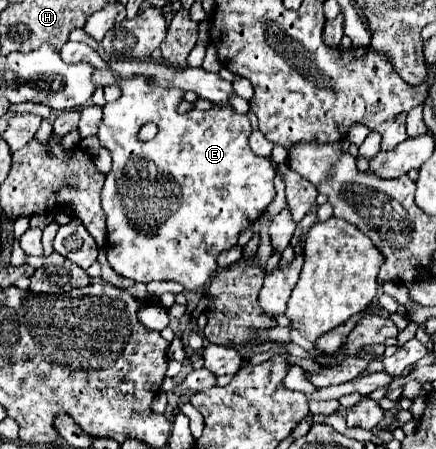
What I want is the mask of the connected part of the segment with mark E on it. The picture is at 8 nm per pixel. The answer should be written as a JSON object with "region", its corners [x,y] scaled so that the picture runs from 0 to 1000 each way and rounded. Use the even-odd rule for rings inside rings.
{"region":[[[147,96],[138,127],[151,140],[206,140],[216,149],[211,180],[241,194],[271,189],[280,212],[261,229],[239,234],[239,265],[225,287],[234,327],[252,332],[257,376],[234,421],[234,465],[243,474],[243,563],[257,599],[317,630],[339,626],[408,626],[427,648],[450,648],[477,635],[500,599],[500,568],[541,546],[560,506],[578,506],[587,488],[628,443],[633,372],[619,354],[592,350],[573,336],[569,301],[578,296],[564,256],[546,256],[528,234],[486,238],[482,247],[440,243],[436,252],[408,252],[408,234],[422,225],[422,203],[399,194],[367,194],[339,167],[275,171],[252,154],[197,96]],[[330,274],[358,274],[362,301],[349,314],[317,314],[317,287]]]}

